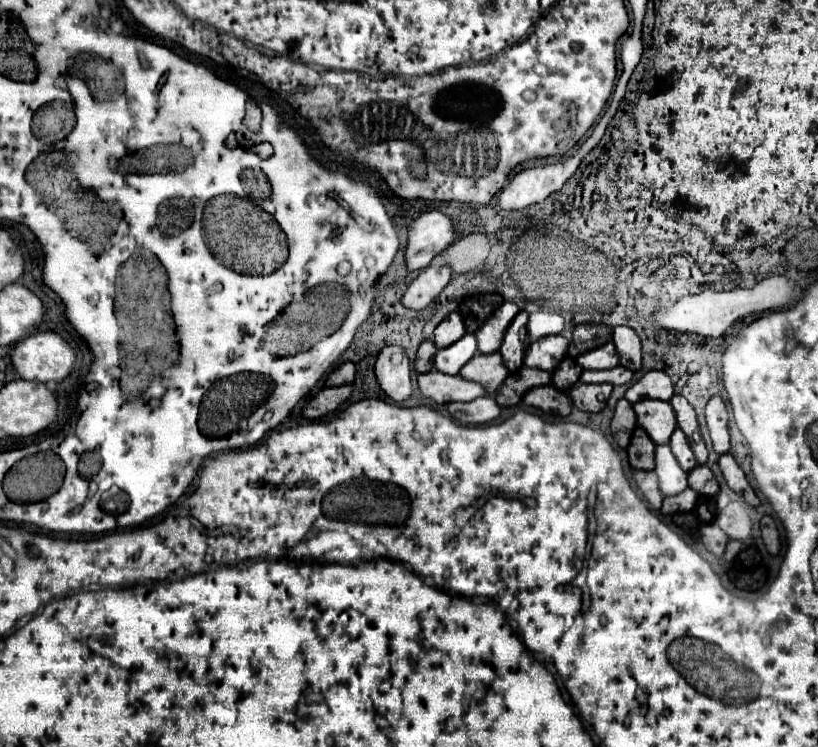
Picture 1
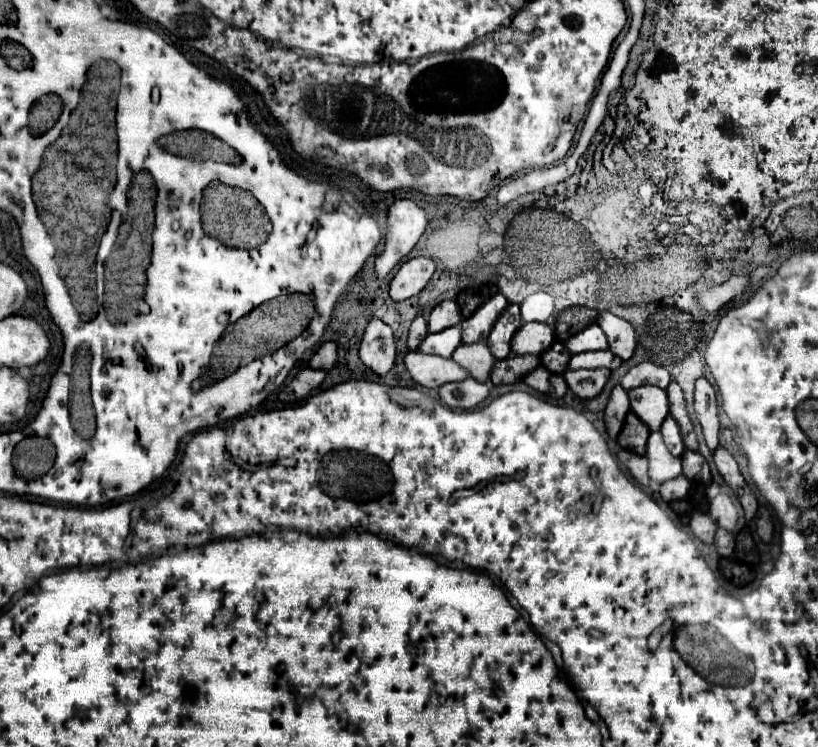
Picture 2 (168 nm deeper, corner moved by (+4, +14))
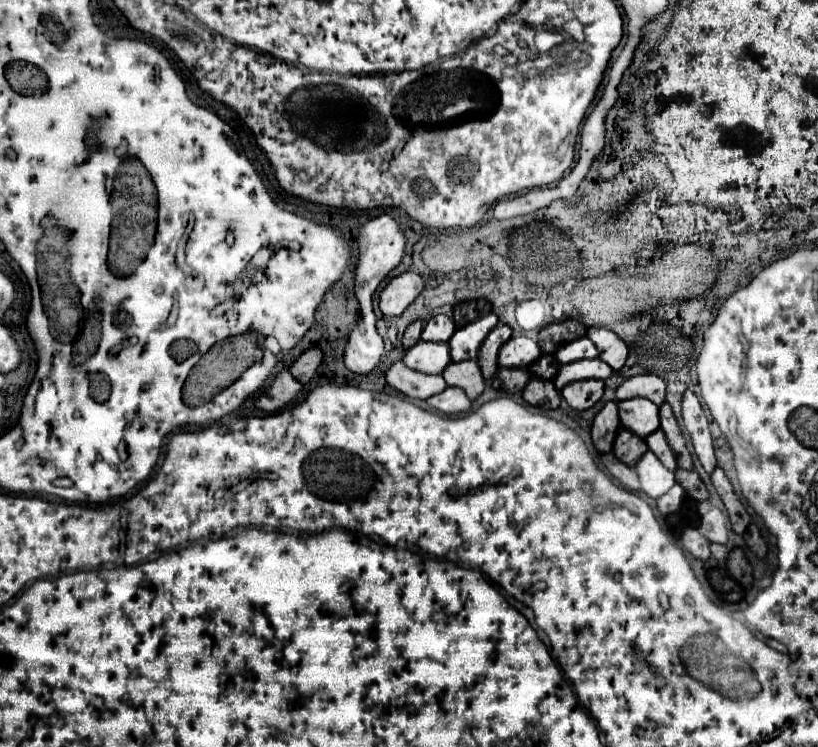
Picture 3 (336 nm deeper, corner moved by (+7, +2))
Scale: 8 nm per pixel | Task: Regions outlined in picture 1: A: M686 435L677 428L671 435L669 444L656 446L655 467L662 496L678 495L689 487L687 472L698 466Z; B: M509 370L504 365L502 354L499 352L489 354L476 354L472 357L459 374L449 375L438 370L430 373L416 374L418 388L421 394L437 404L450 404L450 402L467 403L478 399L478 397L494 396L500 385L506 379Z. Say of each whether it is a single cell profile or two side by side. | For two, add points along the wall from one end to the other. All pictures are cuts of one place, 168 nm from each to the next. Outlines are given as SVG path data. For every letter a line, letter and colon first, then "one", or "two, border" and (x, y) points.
A: two, border (669, 444), (669, 449), (673, 456), (679, 465), (687, 471)
B: two, border (459, 374), (464, 378), (479, 383), (487, 393)

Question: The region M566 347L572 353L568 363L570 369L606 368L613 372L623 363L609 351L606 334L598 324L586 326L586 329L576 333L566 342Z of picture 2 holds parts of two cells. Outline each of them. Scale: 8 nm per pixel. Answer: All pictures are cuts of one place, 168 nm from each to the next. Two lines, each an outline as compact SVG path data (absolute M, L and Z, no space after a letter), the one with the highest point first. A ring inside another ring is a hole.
M598 324L586 326L586 329L579 331L572 336L566 347L570 353L576 355L585 351L598 351L608 349L608 340L604 331Z
M609 349L598 351L585 351L584 353L572 354L572 358L568 363L568 368L578 369L599 369L606 368L613 372L617 369L623 360L616 357Z

